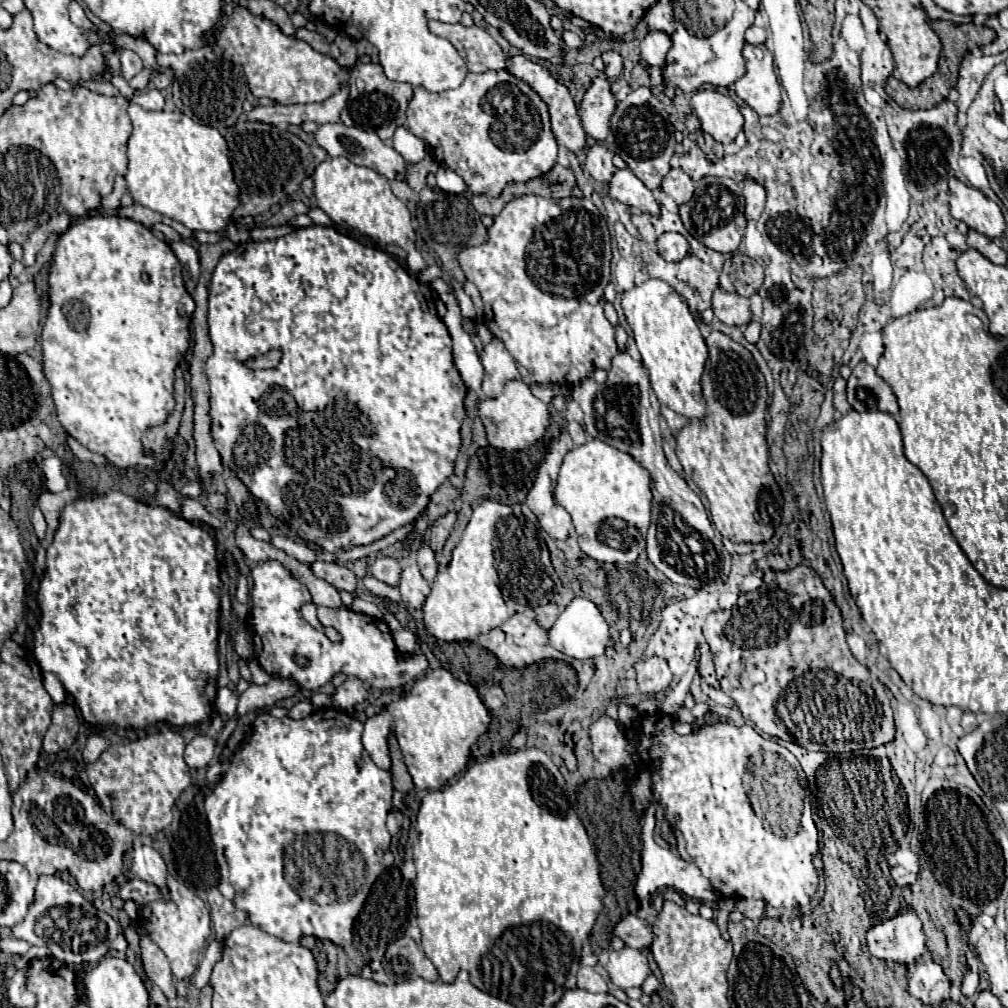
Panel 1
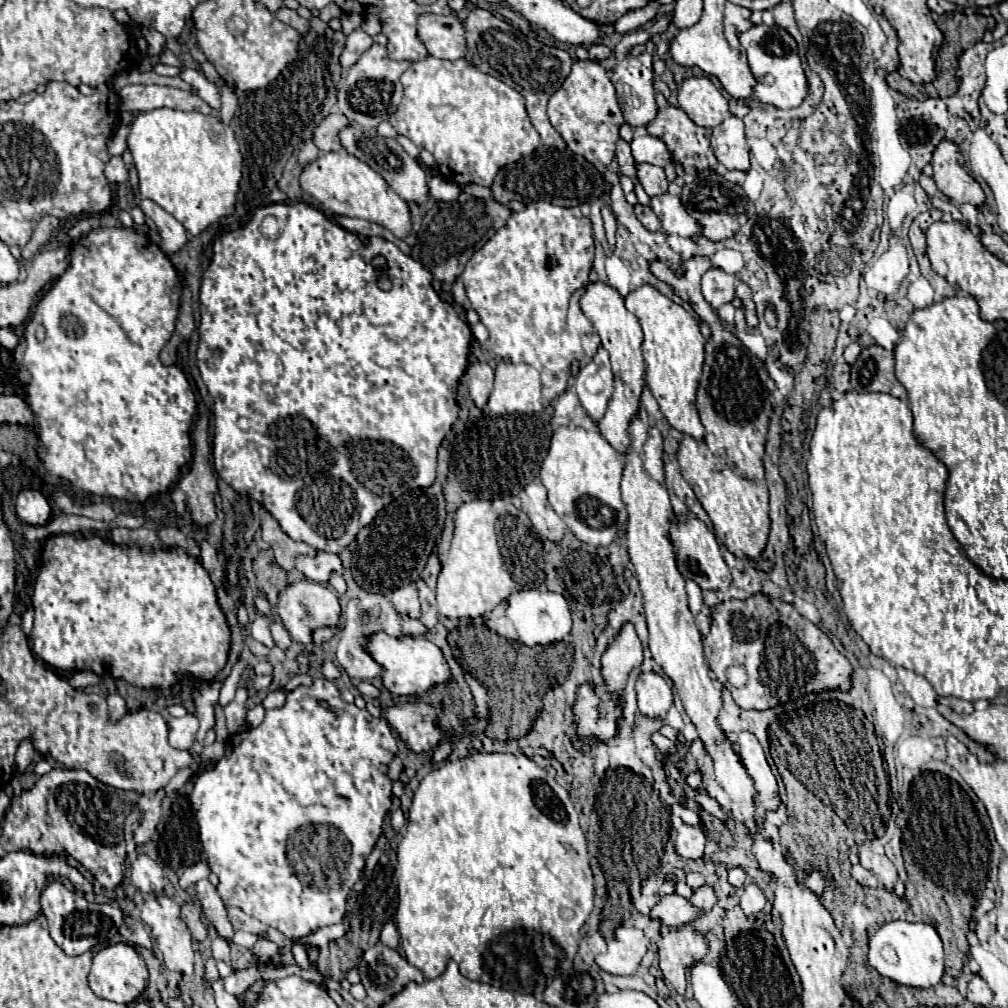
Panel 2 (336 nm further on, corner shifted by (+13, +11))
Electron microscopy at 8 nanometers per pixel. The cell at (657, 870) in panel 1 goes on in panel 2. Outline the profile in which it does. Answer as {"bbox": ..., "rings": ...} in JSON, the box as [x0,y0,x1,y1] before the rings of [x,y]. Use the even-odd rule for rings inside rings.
{"bbox":[676,825,706,859],"rings":[[[692,825],[680,827],[676,849],[682,857],[700,859],[704,855],[704,843],[706,843],[706,837],[704,837],[702,827],[692,827]]]}

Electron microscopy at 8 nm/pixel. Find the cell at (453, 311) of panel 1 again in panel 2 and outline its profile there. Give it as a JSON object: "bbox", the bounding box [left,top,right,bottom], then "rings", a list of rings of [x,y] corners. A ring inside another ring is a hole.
{"bbox":[430,175,460,199],"rings":[[[442,175],[430,177],[430,195],[434,199],[454,199],[458,197],[458,193],[460,193],[460,187],[454,185],[452,181],[446,181]]]}

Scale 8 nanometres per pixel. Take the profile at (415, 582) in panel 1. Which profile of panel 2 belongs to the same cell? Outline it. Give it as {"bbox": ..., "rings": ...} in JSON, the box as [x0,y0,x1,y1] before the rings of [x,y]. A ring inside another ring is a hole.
{"bbox":[392,585,420,619],"rings":[[[408,585],[402,589],[396,589],[392,593],[392,603],[400,615],[408,615],[412,619],[420,619],[420,601],[418,601],[418,589],[416,585]]]}

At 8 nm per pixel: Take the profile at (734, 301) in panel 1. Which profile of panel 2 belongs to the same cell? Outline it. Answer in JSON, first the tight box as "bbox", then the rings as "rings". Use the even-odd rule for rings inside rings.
{"bbox":[702,267,736,309],"rings":[[[712,267],[708,269],[704,275],[702,275],[702,295],[704,299],[716,309],[724,303],[730,303],[734,299],[734,285],[736,285],[736,277],[718,269],[718,267]]]}

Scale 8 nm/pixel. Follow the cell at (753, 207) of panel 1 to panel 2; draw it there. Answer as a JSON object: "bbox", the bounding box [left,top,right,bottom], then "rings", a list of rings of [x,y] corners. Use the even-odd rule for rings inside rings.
{"bbox":[712,115,750,171],"rings":[[[728,115],[718,127],[712,129],[712,151],[728,171],[750,169],[750,147],[744,137],[742,119]]]}

